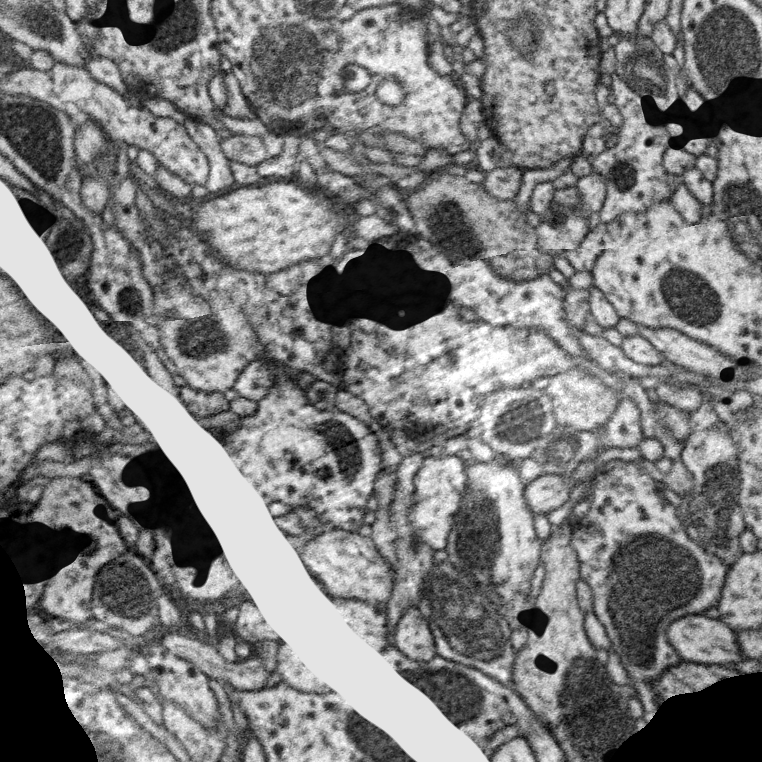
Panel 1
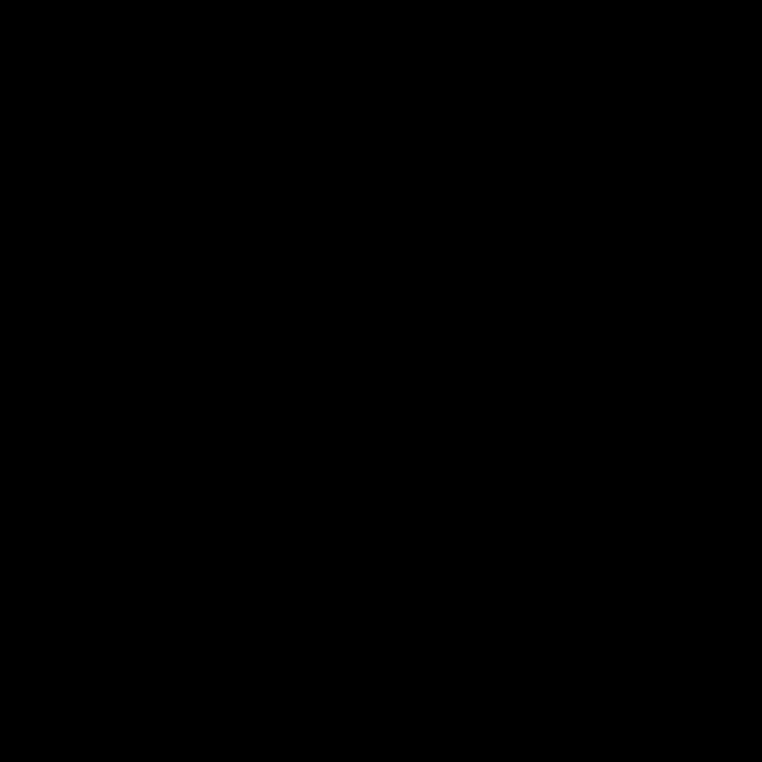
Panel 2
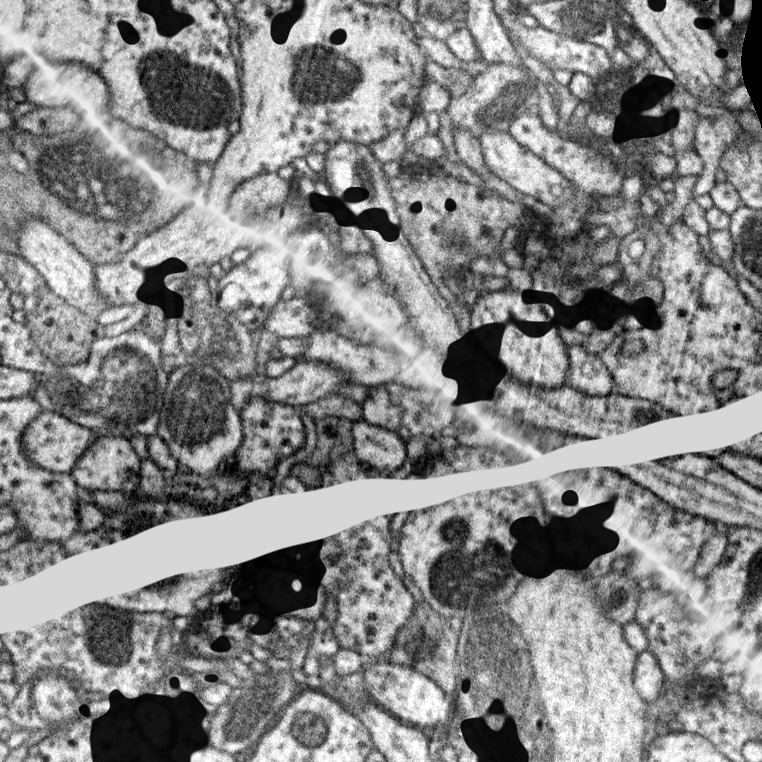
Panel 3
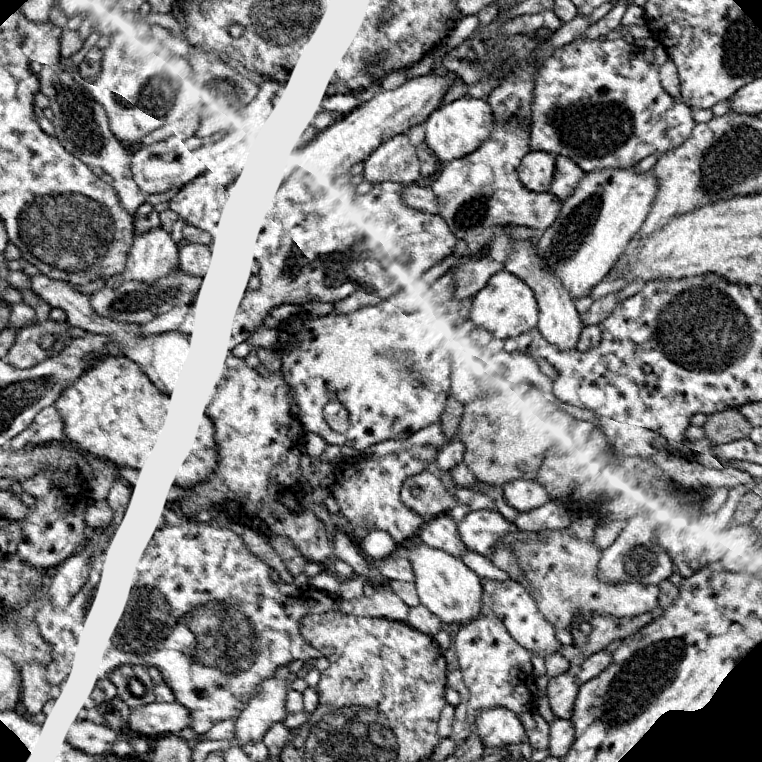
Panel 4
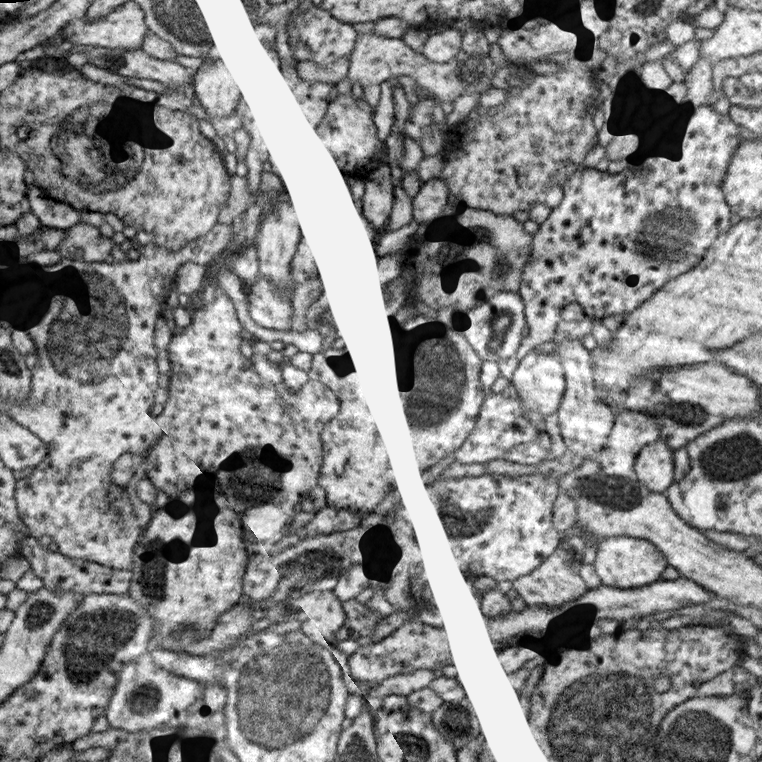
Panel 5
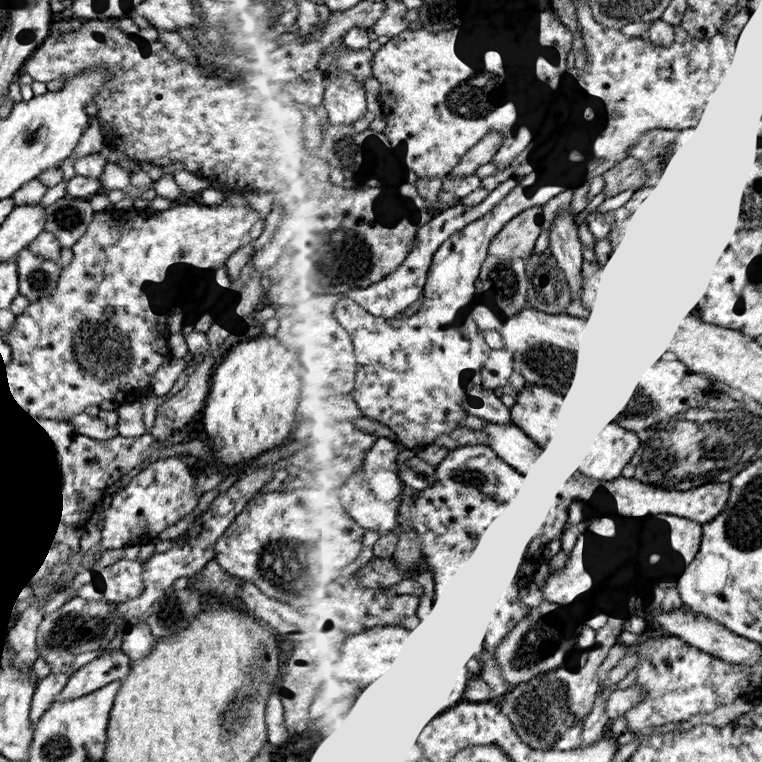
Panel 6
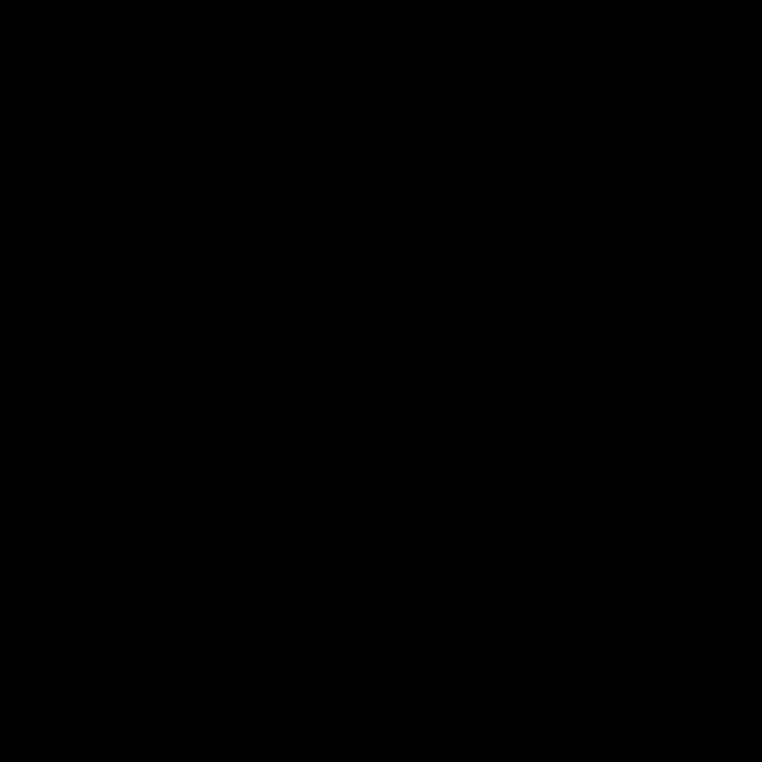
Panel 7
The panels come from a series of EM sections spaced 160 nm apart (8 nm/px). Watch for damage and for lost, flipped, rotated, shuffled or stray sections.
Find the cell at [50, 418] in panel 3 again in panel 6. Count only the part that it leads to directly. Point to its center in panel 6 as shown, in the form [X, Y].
[623, 496]

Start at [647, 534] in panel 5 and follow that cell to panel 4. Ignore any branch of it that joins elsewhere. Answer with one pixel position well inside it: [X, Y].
[483, 188]

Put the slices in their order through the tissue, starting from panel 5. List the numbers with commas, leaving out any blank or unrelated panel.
5, 4, 1, 6, 3

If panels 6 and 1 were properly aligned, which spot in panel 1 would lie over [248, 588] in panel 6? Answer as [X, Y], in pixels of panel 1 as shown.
[132, 304]

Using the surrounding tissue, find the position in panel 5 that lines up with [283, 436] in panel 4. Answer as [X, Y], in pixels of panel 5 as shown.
[276, 416]

